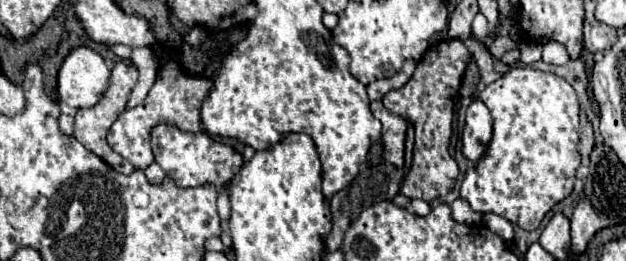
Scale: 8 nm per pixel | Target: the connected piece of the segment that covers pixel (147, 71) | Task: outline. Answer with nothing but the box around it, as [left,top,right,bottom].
[127,47,161,107]

